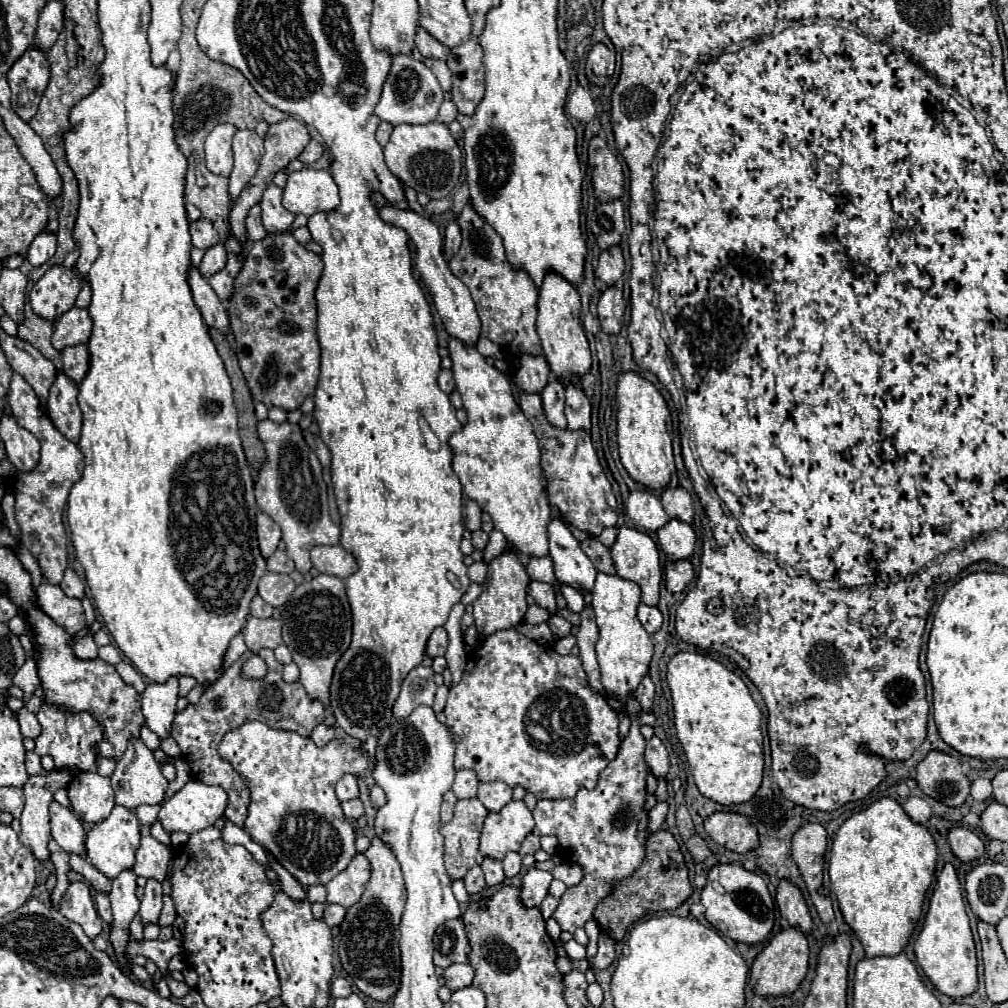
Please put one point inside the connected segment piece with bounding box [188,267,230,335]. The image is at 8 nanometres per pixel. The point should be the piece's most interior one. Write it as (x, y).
(214, 313)

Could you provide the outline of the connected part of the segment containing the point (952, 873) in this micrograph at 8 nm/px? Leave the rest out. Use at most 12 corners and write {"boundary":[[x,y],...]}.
{"boundary":[[955,867],[936,879],[916,963],[962,999],[976,991],[976,951]]}

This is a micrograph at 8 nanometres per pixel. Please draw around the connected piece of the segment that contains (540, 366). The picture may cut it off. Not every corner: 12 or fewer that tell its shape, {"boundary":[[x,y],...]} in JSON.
{"boundary":[[520,355],[514,391],[540,393],[550,379],[544,355]]}

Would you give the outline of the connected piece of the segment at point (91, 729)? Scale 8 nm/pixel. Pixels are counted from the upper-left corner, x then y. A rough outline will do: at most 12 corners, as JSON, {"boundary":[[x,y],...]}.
{"boundary":[[42,705],[36,753],[96,771],[102,727],[90,713]]}

